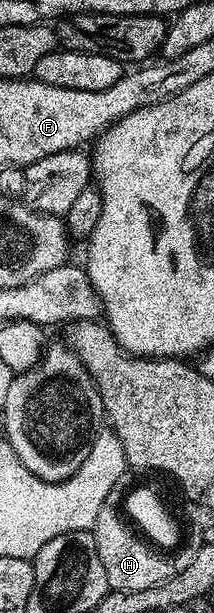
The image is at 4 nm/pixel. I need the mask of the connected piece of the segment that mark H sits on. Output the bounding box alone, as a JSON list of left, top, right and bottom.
[91,495,173,592]

